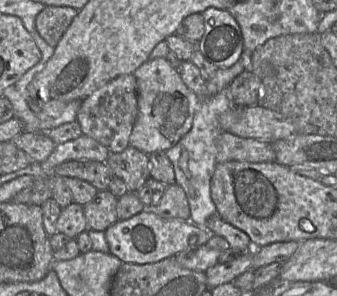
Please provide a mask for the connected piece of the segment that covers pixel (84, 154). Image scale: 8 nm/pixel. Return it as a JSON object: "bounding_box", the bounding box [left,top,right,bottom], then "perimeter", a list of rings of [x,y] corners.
{"bounding_box":[41,135,110,173],"perimeter":[[[81,135],[75,140],[57,144],[50,156],[41,163],[46,173],[53,173],[58,165],[67,161],[98,161],[106,162],[110,151],[86,135]]]}

